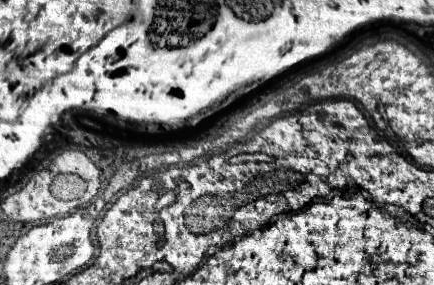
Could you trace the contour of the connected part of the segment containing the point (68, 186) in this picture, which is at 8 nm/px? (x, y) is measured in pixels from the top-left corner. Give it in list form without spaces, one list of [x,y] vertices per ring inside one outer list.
[[[61,169],[55,173],[55,179],[49,185],[51,197],[59,201],[77,201],[87,189],[87,183],[73,173],[61,173]]]

